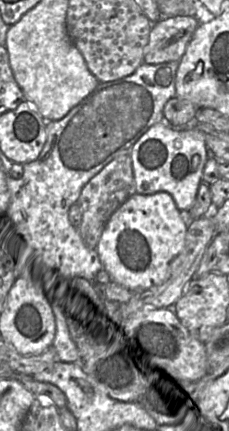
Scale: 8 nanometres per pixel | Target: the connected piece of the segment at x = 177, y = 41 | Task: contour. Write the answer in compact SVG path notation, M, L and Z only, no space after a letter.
M193 16L161 18L153 23L148 44L144 48L143 63L180 62L199 25Z

